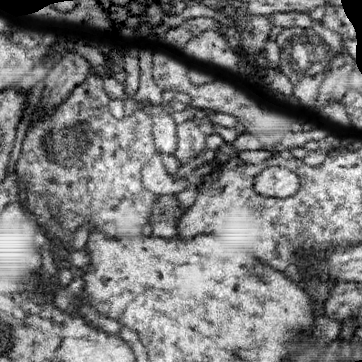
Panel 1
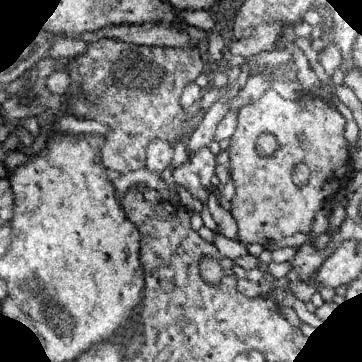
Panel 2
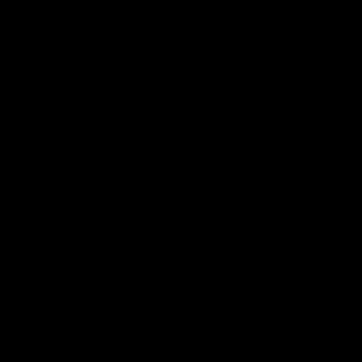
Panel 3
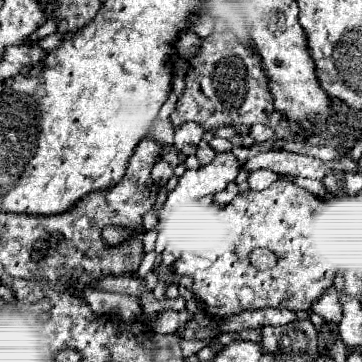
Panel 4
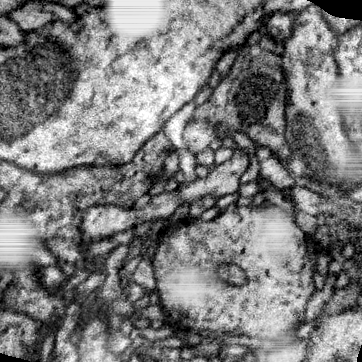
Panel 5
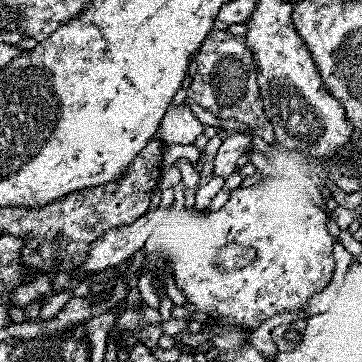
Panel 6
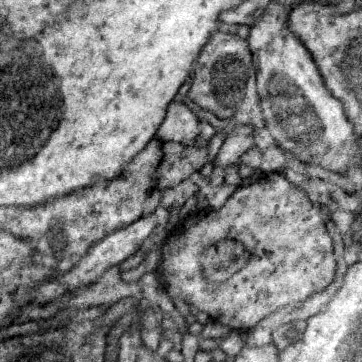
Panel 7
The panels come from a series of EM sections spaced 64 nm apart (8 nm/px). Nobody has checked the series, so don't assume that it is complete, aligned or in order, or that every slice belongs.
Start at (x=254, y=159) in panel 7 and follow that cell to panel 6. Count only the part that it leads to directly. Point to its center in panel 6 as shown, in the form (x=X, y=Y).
(x=259, y=161)

